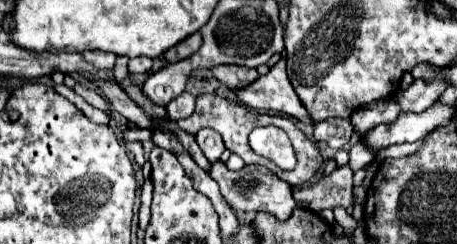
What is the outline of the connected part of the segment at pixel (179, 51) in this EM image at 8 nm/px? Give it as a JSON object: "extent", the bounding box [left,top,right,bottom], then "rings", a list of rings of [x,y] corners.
{"extent":[163,33,201,63],"rings":[[[193,33],[193,35],[187,37],[185,41],[177,43],[173,49],[165,51],[163,57],[165,57],[169,63],[177,63],[177,61],[183,61],[183,59],[191,57],[193,53],[197,53],[199,47],[201,47],[201,33]]]}

